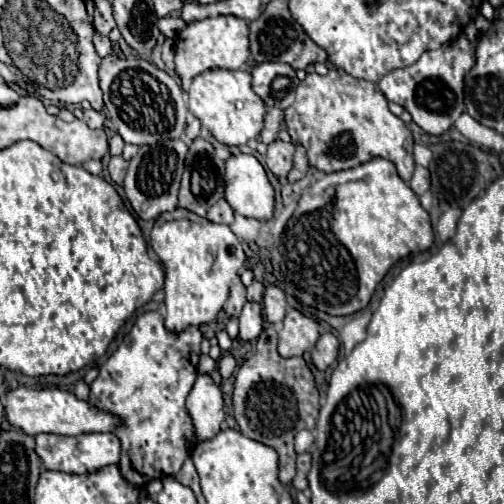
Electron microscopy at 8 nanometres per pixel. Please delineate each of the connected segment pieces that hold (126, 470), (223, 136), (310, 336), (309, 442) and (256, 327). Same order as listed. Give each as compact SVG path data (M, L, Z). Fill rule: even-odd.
M142 313L90 385L90 405L120 421L112 429L122 443L118 467L124 481L132 487L144 489L154 479L178 473L190 451L194 429L186 411L186 397L198 377L200 343L202 333L198 327L176 335L166 331L160 313Z
M212 69L196 77L188 91L188 107L202 121L204 127L224 145L246 145L250 139L258 139L264 129L266 105L252 89L252 75L248 71L224 71Z
M290 309L278 333L278 353L282 357L300 357L318 341L318 323Z
M300 431L298 435L296 435L296 451L298 453L304 453L304 451L310 451L310 447L314 445L314 437L312 437L312 433L310 431Z
M246 303L240 315L240 339L242 341L256 341L256 337L262 333L262 309L258 303Z

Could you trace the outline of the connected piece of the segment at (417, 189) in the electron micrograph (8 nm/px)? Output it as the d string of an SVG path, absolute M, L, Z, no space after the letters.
M416 167L414 175L412 175L412 181L410 181L410 189L416 193L416 195L424 195L428 189L430 189L430 173L426 167Z

